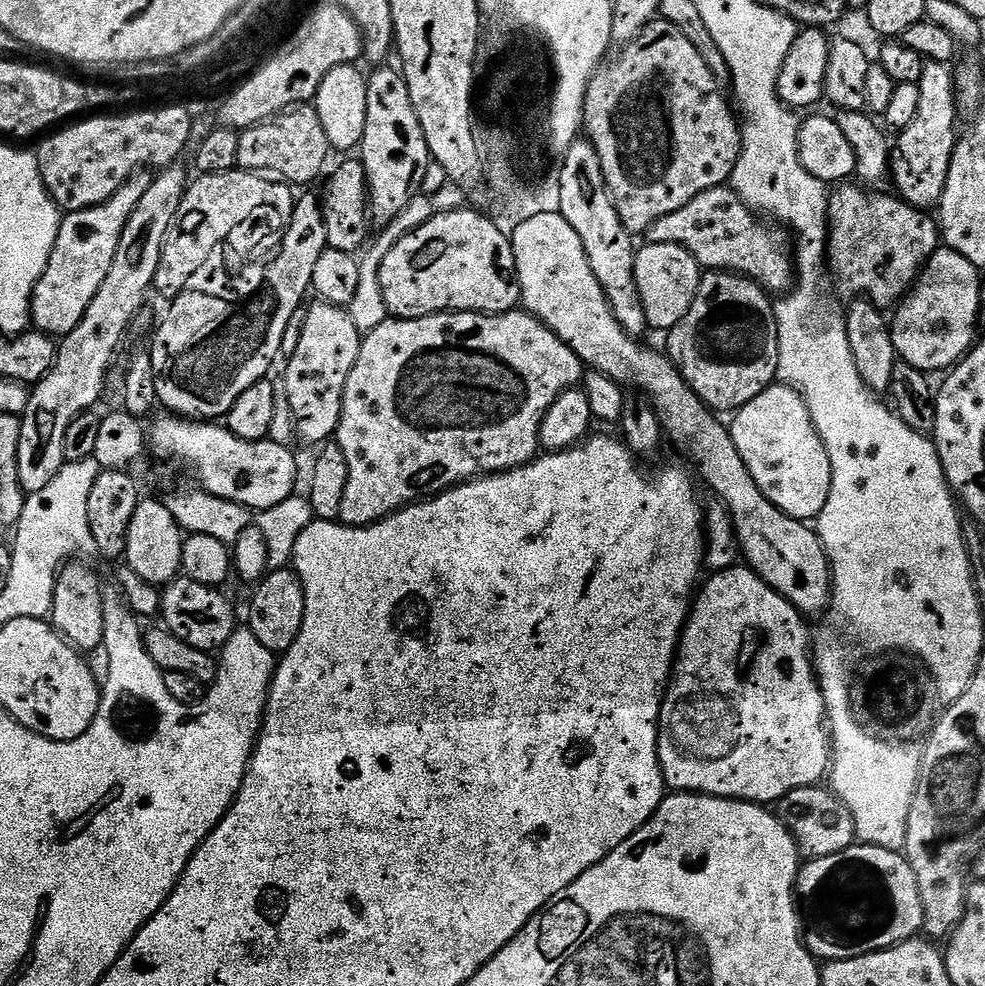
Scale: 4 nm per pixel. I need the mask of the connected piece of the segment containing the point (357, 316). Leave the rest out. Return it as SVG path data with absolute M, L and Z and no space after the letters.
M417 194L414 198L410 198L410 202L406 202L406 210L402 210L392 220L387 221L381 227L384 229L377 236L375 233L374 239L363 249L362 255L359 257L358 287L354 298L346 306L354 326L360 333L367 334L370 330L382 326L382 322L390 319L386 298L382 295L382 282L380 281L380 271L386 254L390 254L390 250L394 250L394 246L398 242L402 242L402 238L406 238L406 234L410 234L414 230L418 230L418 226L430 222L430 218L434 218L436 213L437 210L431 195Z

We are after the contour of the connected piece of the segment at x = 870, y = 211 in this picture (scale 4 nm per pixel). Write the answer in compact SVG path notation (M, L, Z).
M844 182L828 198L828 254L826 263L831 279L847 298L867 298L881 310L899 305L917 283L925 264L941 247L940 225L927 211L915 208L899 195L887 196L880 190L869 190L856 182Z

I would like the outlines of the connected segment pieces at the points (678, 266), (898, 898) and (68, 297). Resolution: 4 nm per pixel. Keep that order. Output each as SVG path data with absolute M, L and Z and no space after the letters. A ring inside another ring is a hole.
M645 243L643 247L637 251L634 262L634 278L642 298L642 310L646 310L649 329L671 330L686 318L700 285L702 269L696 259L677 244Z
M857 842L838 854L801 863L800 873L796 875L796 894L806 917L808 951L824 962L849 960L893 948L903 940L913 939L924 926L922 898L918 894L914 870L900 852L879 848L876 844Z
M137 170L106 202L67 213L61 219L50 262L32 295L31 323L39 331L53 338L63 338L78 326L78 322L82 322L82 314L86 314L90 302L94 302L94 294L98 294L114 262L114 254L118 254L122 230L126 222L130 222L130 214L134 214L142 194L150 190L152 178L151 171Z

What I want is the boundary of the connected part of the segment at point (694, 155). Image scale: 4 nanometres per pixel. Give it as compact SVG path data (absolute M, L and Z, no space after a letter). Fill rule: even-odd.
M657 18L642 30L642 34L638 34L638 38L628 41L619 51L616 60L609 59L603 67L592 75L592 81L586 90L586 98L584 99L583 131L598 154L602 174L606 178L606 186L610 190L612 201L618 210L618 218L622 218L622 226L627 232L644 234L647 233L648 228L655 220L678 210L682 206L686 206L686 202L698 198L698 194L702 194L711 188L727 185L732 179L732 171L734 166L738 166L738 158L744 149L744 134L737 113L736 116L732 113L733 105L730 100L730 105L728 105L727 98L720 93L722 84L716 80L710 67L706 66L706 62L702 60L698 50L694 48L690 39L682 34L682 30L678 26L672 25L663 18Z

